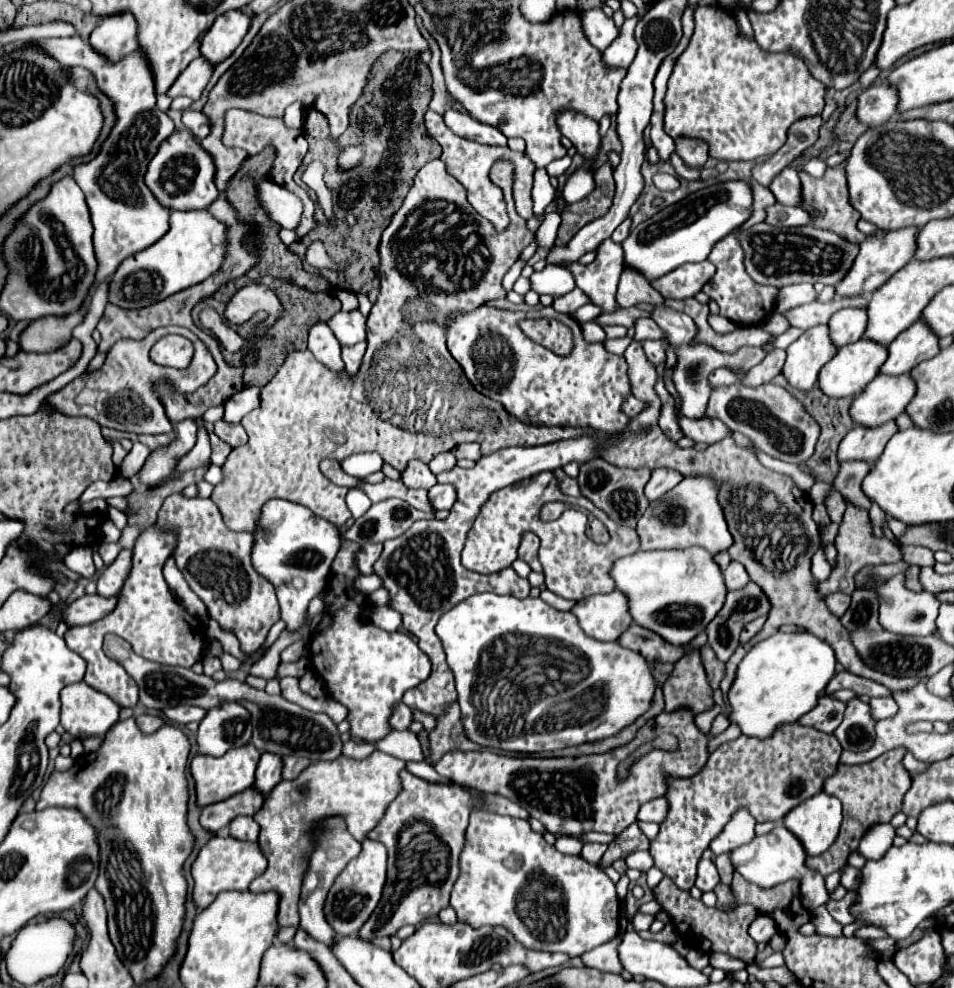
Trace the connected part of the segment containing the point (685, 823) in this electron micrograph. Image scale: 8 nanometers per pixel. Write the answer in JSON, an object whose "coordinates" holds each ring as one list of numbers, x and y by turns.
{"coordinates":[[801,724,779,728,771,740,741,736,721,744,709,756,703,772,669,782,665,794,669,800,669,814,661,822,659,834,651,840,649,850,655,866,681,890,689,890,695,884,697,862,739,806,745,806,757,822,785,818,791,808,823,790,823,782,835,774,841,750,833,734,823,734]]}

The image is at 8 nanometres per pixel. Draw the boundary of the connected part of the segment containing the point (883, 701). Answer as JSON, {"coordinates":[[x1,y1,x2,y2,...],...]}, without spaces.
{"coordinates":[[883,696,883,698,871,698,871,710,873,710,873,718,875,720,883,720,883,718,891,718,897,714,897,704,893,700,893,696]]}

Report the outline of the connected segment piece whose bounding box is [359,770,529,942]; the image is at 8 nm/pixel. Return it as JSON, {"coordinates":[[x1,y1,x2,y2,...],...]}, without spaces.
{"coordinates":[[407,770,401,772,401,780,403,780,403,792,389,804,383,820,369,834,371,840,379,840,387,848,387,852,389,852,389,872,387,872,387,884,385,884,383,898,381,898,379,906,375,908,371,918,359,930,359,938,367,940,367,942,371,942,377,936,393,936,405,924,423,924,425,920,433,920,433,918,437,918,439,910,449,906,451,888,453,888,455,880,459,878,459,852,463,850,463,832,467,828,467,816,469,816,469,810,473,806,497,814,523,818,523,820,527,820,527,816,529,816,523,808,519,808,519,804,515,804,515,802,511,802,503,796,483,794,485,804,479,806,457,784,453,784,453,786,429,784,429,782,413,776]]}

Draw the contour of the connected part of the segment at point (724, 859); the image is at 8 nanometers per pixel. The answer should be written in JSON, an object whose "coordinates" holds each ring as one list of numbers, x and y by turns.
{"coordinates":[[729,852,717,856,717,858,715,858,715,864,717,864,717,870,719,870,721,882,723,882,723,884,729,884,731,878,733,878,733,864,731,864,731,860,729,860]]}

